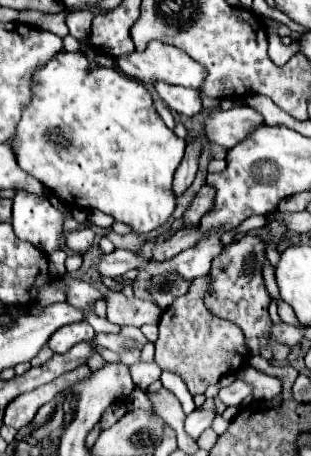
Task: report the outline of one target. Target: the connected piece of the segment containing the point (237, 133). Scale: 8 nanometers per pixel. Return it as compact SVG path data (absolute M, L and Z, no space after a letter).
M232 107L228 111L224 109L212 109L212 113L204 119L204 137L216 145L222 145L226 149L232 149L236 143L240 143L252 127L260 125L262 117L246 107Z

